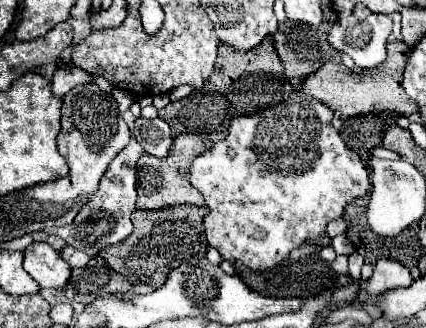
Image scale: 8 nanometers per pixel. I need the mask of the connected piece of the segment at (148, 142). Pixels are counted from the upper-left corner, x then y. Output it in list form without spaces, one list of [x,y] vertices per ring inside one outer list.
[[[137,118],[133,134],[139,140],[139,144],[143,144],[145,152],[153,154],[157,158],[165,158],[171,148],[171,142],[173,142],[169,124],[161,118],[153,118],[153,120]]]

